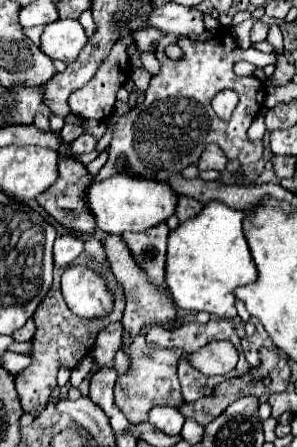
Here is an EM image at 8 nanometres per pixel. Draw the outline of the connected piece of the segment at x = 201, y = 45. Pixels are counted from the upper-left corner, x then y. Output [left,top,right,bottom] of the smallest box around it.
[95,26,276,180]

